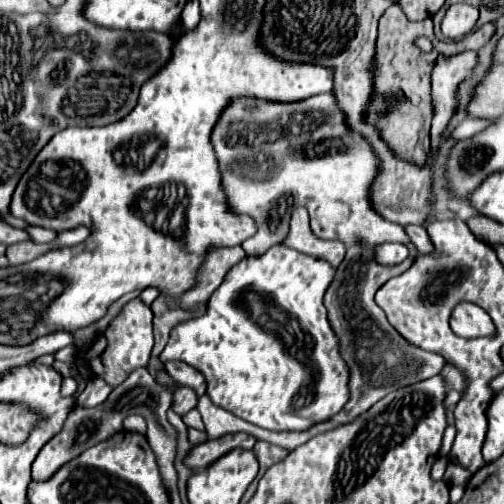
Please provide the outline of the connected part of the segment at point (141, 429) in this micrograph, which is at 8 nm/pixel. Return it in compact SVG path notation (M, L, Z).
M129 415L127 418L125 418L123 427L126 431L130 432L138 432L141 434L145 434L146 432L145 420L139 415Z

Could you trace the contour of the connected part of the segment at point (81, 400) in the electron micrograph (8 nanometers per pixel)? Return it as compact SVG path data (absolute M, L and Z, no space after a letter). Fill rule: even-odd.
M94 377L86 383L86 389L78 395L76 403L82 407L98 407L100 403L106 401L110 391L112 391L112 387L108 383L100 381L100 377Z

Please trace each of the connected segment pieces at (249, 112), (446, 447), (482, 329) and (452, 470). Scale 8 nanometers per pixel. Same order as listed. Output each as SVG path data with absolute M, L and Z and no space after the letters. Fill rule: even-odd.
M328 91L328 93L324 93L324 95L316 95L316 97L310 97L310 99L304 99L304 101L300 101L300 103L296 103L296 105L274 105L274 103L266 103L266 101L256 101L256 99L252 99L252 101L244 101L244 99L240 99L240 101L234 101L222 115L220 115L220 121L218 121L218 125L216 125L216 129L214 129L214 133L212 133L212 143L214 143L214 149L216 149L216 155L218 155L218 161L220 161L220 169L222 169L222 177L224 177L224 187L226 187L226 193L228 193L228 199L230 199L230 209L234 211L234 213L244 213L244 215L250 215L250 217L254 217L254 221L256 221L256 225L258 225L258 233L254 235L254 237L250 237L250 239L246 239L244 243L241 245L237 245L234 247L222 247L222 248L212 248L212 253L208 253L208 257L204 259L204 269L200 269L200 281L196 283L196 287L192 287L188 293L184 293L184 297L178 297L178 299L170 299L170 297L166 297L166 295L160 295L154 303L152 303L152 313L154 313L154 337L156 337L156 345L154 345L154 357L158 357L160 355L160 351L164 349L164 345L168 343L168 337L170 337L170 331L176 327L176 325L180 325L180 323L184 323L184 321L190 321L190 319L196 319L196 317L202 317L204 313L206 313L206 305L208 305L208 299L210 299L210 295L212 295L212 291L220 285L224 279L226 273L232 268L234 265L239 263L246 255L248 257L258 257L258 255L262 255L262 253L266 253L270 247L274 247L276 244L281 244L282 241L286 238L286 245L290 245L290 247L294 247L294 249L298 249L298 251L302 251L302 253L306 253L306 255L314 255L314 257L318 257L318 259L326 259L330 265L334 265L334 267L338 267L342 261L344 261L344 257L346 257L346 245L348 245L348 261L344 261L344 265L336 271L336 279L334 279L334 283L330 285L330 289L328 289L328 293L324 295L324 305L326 305L326 309L328 309L328 319L330 319L330 325L332 325L332 329L336 331L336 335L340 337L340 349L342 349L342 357L348 361L348 367L350 367L350 401L344 405L344 409L336 415L336 417L332 417L328 423L324 421L322 423L322 427L320 425L314 425L314 427L310 427L308 431L302 431L302 433L272 433L272 431L266 431L266 429L260 429L260 427L256 427L256 425L250 425L250 423L246 423L246 421L242 421L242 419L238 419L236 415L232 415L232 413L228 413L228 411L224 411L224 409L220 409L220 407L216 407L206 395L199 397L196 409L202 413L202 417L200 417L200 413L196 411L196 409L192 409L192 411L188 411L184 417L182 417L182 421L188 425L188 427L194 427L194 429L204 429L204 423L202 423L202 419L206 421L206 433L210 435L210 437L224 437L224 435L228 435L228 433L250 433L254 439L258 439L258 441L266 441L266 443L272 443L272 445L278 445L278 447L284 447L284 449L288 449L288 451L294 451L296 447L300 447L300 445L304 445L306 441L310 441L312 437L316 437L318 433L326 433L328 429L336 429L336 427L340 427L340 425L346 425L346 423L352 423L358 415L362 415L362 413L366 413L374 403L378 403L382 397L386 397L388 393L392 393L392 391L396 391L396 389L402 389L402 387L408 387L408 385L412 385L412 383L418 383L418 381L424 381L424 379L430 379L430 377L434 377L434 375L438 375L444 367L446 367L446 359L442 357L442 355L438 355L438 353L430 353L430 351L424 351L424 349L420 349L420 347L416 347L416 345L412 345L412 343L408 343L390 323L388 323L388 319L386 319L386 315L384 315L384 311L374 303L374 293L388 281L388 279L392 279L392 277L396 277L396 275L402 275L404 271L408 271L410 267L412 267L412 263L414 263L414 255L410 255L402 265L396 265L396 267L382 267L382 269L386 269L386 271L378 271L378 263L374 261L374 253L368 253L370 249L374 249L376 245L382 245L382 243L404 243L404 245L408 245L410 243L410 239L408 239L408 235L406 235L406 231L404 231L404 227L402 225L398 225L398 223L392 223L392 221L388 221L388 219L384 219L380 213L376 213L374 211L374 207L372 207L372 201L370 201L370 187L372 187L372 183L376 181L376 177L378 177L378 173L380 173L380 159L378 159L378 155L374 153L374 149L372 149L372 145L368 143L368 139L366 137L362 137L360 133L356 133L356 131L352 131L350 127L348 127L348 123L346 123L346 117L344 117L344 113L342 113L342 109L338 109L338 103L334 101L336 97L334 97L334 91ZM296 207L306 207L308 209L308 213L306 213L306 209L302 209L300 211L300 217L294 217L292 219L292 223L290 223L290 233L288 233L289 229L289 221L290 215L292 215L292 209L296 209Z
M455 425L447 427L443 435L442 445L440 449L440 453L442 453L442 455L448 455L448 453L450 453L455 436L456 436Z
M458 303L450 315L450 327L460 337L486 337L492 333L492 319L478 305Z
M452 461L448 463L448 469L446 469L444 479L446 479L450 485L460 485L460 483L466 483L470 477L472 477L472 475L464 473L464 469L460 469L460 465L456 465L456 463L452 463Z

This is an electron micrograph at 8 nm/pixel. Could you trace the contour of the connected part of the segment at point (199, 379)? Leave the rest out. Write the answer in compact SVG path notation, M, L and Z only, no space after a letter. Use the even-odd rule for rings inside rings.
M168 361L166 367L168 367L168 375L170 375L170 379L176 387L178 385L188 385L198 396L206 393L204 375L198 369L194 369L192 365L186 365L184 361Z

